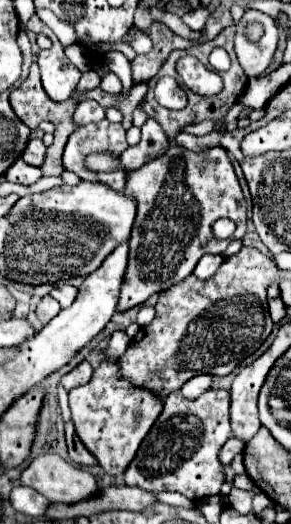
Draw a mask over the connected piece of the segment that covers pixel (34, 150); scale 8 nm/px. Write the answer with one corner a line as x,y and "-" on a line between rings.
32,138
32,140
28,142
24,154
22,154
22,160
28,162
30,166
42,166
44,156
46,156
46,146
44,146
44,142
38,140
38,138

